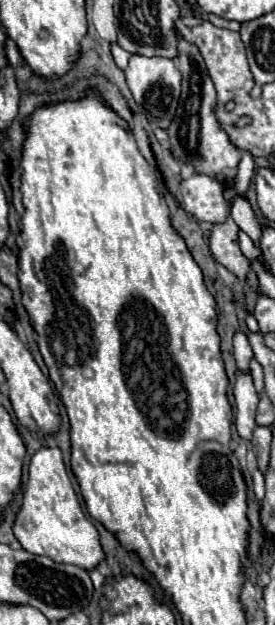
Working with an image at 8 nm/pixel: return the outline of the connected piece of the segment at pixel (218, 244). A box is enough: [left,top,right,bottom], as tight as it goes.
[209,215,251,279]

